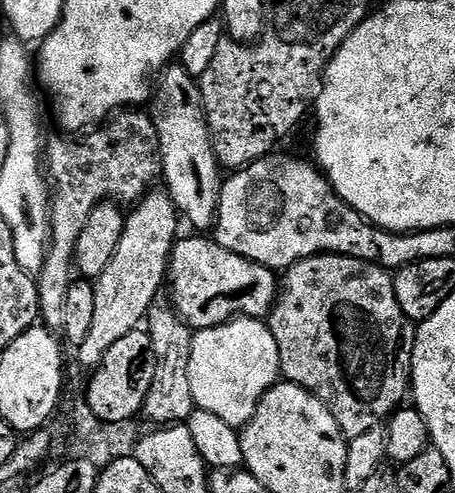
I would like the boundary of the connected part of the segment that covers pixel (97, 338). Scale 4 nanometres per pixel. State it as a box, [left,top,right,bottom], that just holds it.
[78,190,181,370]

